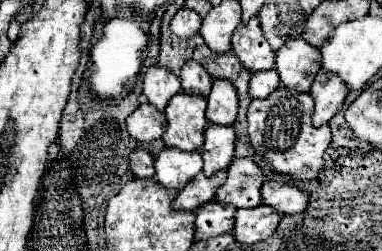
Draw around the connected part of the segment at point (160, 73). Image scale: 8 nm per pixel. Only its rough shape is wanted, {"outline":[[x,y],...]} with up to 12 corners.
{"outline":[[148,67],[144,95],[158,111],[180,93],[180,79],[166,67]]}

